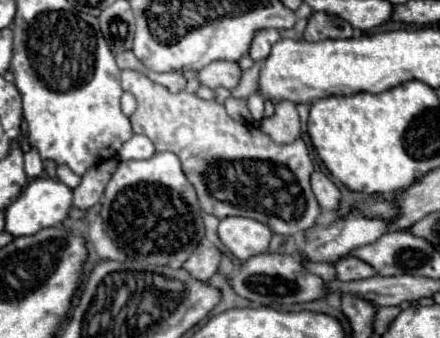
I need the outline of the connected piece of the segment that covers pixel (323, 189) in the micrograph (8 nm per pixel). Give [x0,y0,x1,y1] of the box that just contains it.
[312,173,340,211]

